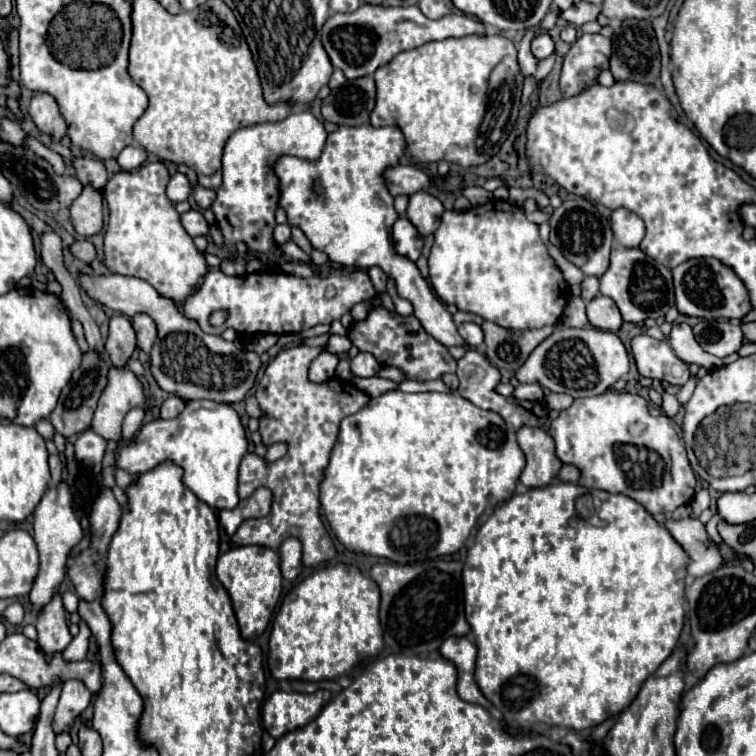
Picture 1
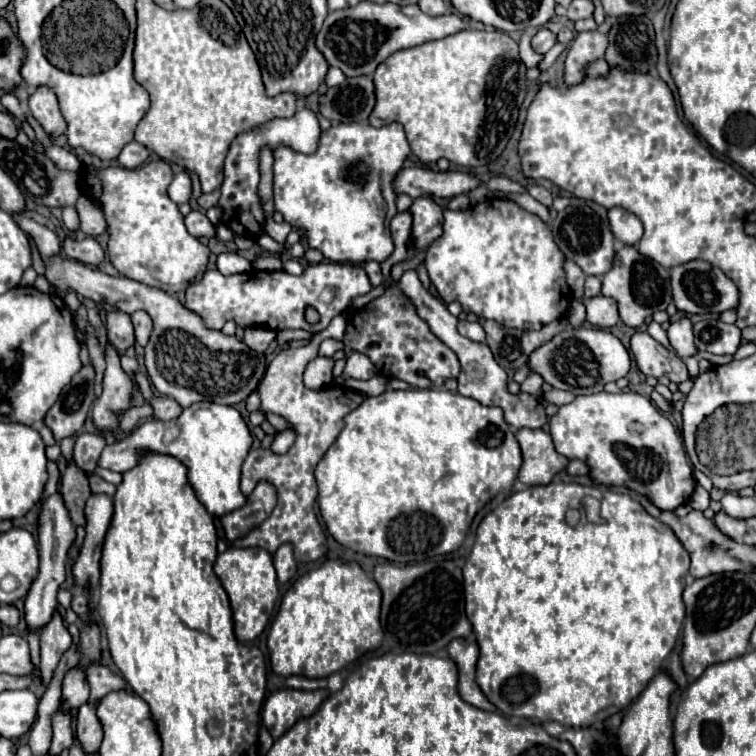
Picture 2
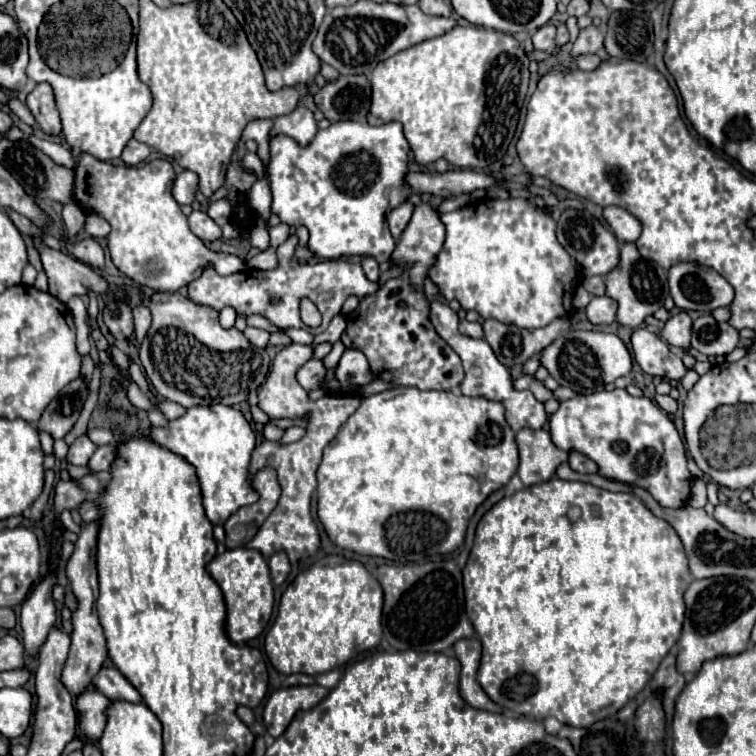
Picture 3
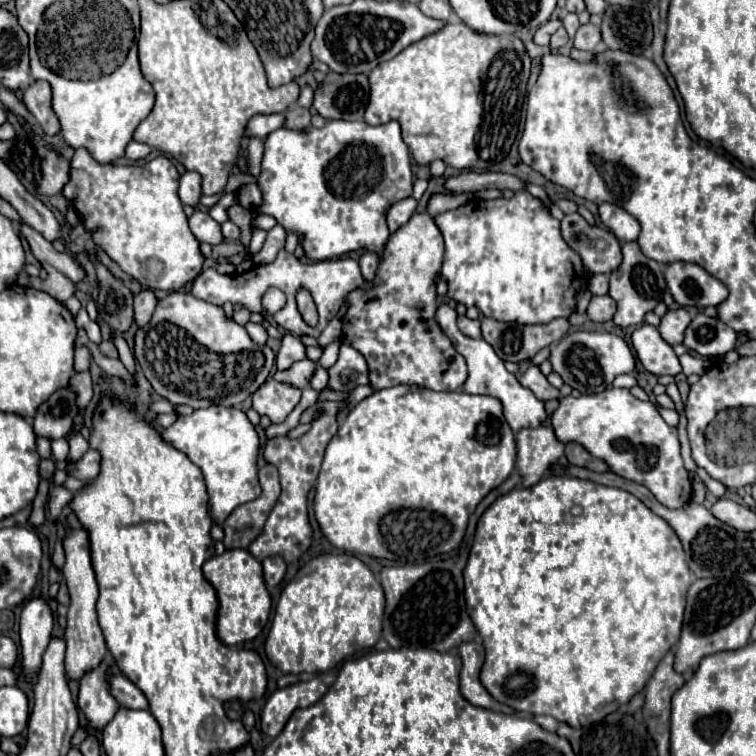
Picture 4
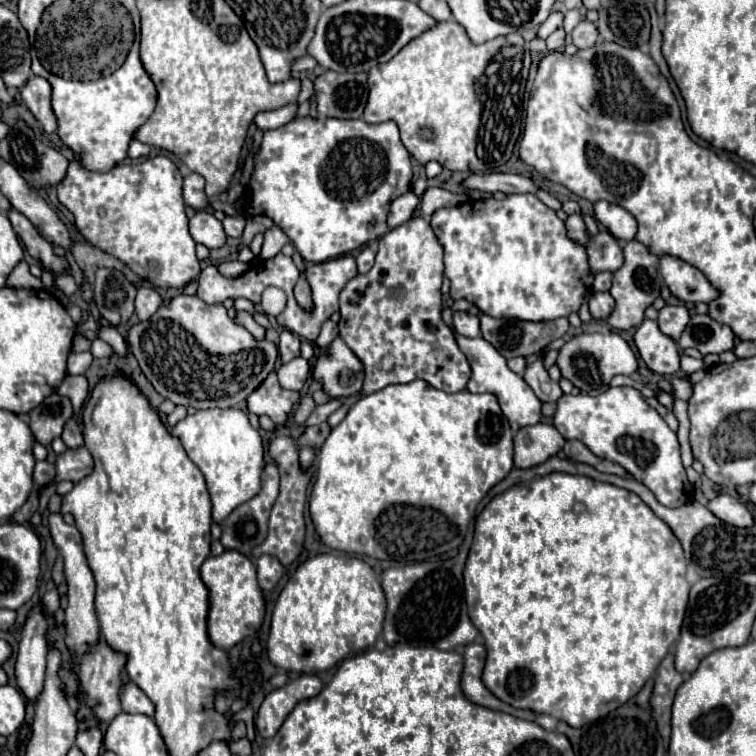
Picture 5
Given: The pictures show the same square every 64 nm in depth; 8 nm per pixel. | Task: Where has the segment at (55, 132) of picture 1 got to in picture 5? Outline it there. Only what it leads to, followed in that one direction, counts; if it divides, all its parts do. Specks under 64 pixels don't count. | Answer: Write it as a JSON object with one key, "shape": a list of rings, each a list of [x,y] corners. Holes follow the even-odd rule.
{"shape":[[[32,76],[28,80],[28,84],[20,90],[20,94],[22,94],[22,102],[34,114],[34,118],[42,124],[42,128],[48,134],[56,132],[58,124],[56,124],[56,116],[54,116],[52,106],[50,106],[50,84],[48,84],[48,80]]]}

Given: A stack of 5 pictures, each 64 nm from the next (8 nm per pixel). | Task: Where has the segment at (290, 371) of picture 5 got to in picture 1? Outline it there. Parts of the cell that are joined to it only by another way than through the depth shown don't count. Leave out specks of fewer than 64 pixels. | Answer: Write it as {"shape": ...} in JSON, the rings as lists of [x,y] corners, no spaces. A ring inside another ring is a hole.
{"shape":[[[322,352],[312,364],[310,364],[310,380],[316,380],[316,382],[324,382],[324,380],[330,380],[334,378],[334,370],[338,366],[340,358],[332,352]]]}

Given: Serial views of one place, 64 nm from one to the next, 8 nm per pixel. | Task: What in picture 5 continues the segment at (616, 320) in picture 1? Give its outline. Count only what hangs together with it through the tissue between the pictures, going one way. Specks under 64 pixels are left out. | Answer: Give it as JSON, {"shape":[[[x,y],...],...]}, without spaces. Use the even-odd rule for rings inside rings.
{"shape":[[[594,292],[590,296],[590,314],[596,320],[606,320],[614,310],[614,300],[608,292]]]}

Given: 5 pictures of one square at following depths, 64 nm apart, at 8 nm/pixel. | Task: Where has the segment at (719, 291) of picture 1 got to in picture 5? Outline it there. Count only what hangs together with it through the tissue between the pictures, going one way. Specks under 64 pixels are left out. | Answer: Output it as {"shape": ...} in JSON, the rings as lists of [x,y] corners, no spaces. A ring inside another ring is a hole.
{"shape":[[[662,256],[660,258],[660,274],[670,288],[670,292],[684,304],[710,304],[720,296],[720,292],[708,282],[708,278],[694,266],[684,260]]]}

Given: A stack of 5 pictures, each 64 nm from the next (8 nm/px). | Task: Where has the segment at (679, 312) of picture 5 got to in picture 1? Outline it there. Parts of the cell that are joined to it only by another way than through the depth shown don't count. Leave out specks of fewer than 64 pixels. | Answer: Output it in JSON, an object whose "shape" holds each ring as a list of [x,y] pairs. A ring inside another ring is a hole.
{"shape":[[[674,324],[672,326],[670,346],[672,346],[674,354],[686,364],[696,364],[706,370],[714,370],[714,368],[722,366],[722,360],[718,356],[712,356],[700,348],[700,344],[694,340],[692,328],[688,324]]]}

